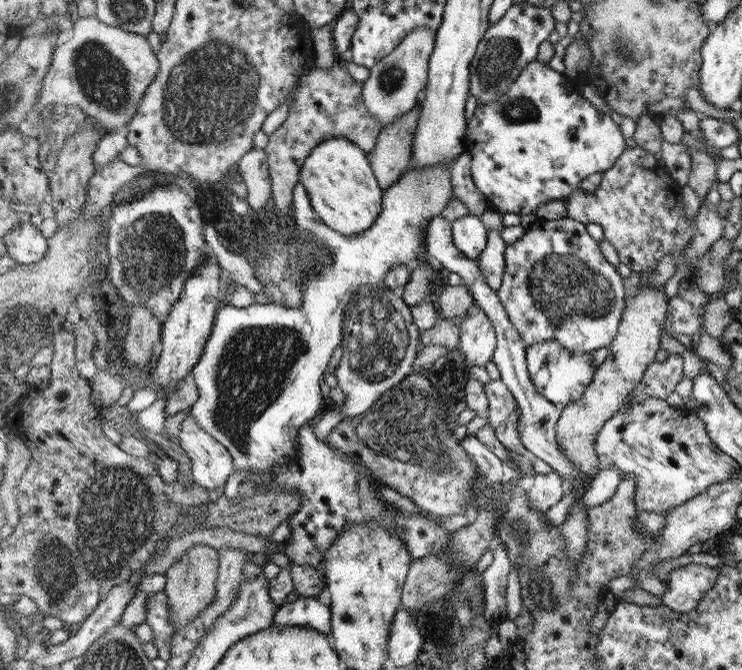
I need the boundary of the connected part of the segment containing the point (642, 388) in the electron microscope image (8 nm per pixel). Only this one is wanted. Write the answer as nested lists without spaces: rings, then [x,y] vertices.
[[[678,354],[670,357],[662,363],[655,361],[645,370],[644,380],[640,381],[637,388],[629,394],[626,404],[643,402],[649,396],[666,399],[668,394],[676,390],[676,386],[682,382],[682,356]]]

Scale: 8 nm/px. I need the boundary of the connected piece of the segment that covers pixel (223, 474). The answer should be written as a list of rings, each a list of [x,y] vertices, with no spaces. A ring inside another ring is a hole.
[[[192,415],[184,421],[179,440],[192,457],[193,476],[197,484],[213,491],[225,484],[235,472],[233,455]]]

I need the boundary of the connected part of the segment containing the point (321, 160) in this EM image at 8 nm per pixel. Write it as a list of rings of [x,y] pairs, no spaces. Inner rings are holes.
[[[329,138],[315,146],[301,168],[300,181],[305,186],[312,206],[326,226],[352,237],[374,226],[382,211],[384,191],[373,173],[369,154],[348,138]]]

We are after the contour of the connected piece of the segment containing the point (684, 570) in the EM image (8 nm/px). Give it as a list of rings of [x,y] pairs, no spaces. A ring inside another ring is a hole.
[[[704,564],[679,566],[667,580],[662,580],[667,591],[660,598],[672,610],[689,613],[714,586],[718,573],[715,568]]]

